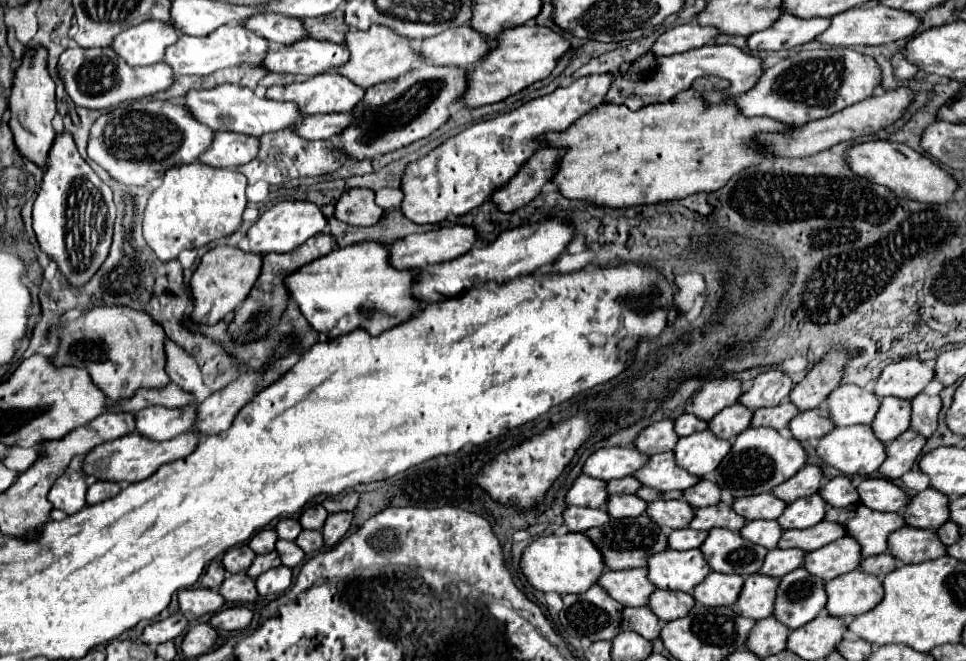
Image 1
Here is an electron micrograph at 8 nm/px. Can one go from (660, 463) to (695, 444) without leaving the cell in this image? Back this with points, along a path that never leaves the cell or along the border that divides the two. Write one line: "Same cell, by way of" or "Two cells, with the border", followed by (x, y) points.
Two cells, with the border (673, 451), (675, 462), (680, 467), (683, 467), (685, 470), (687, 470), (689, 474), (692, 474), (694, 477), (697, 477), (698, 479)

